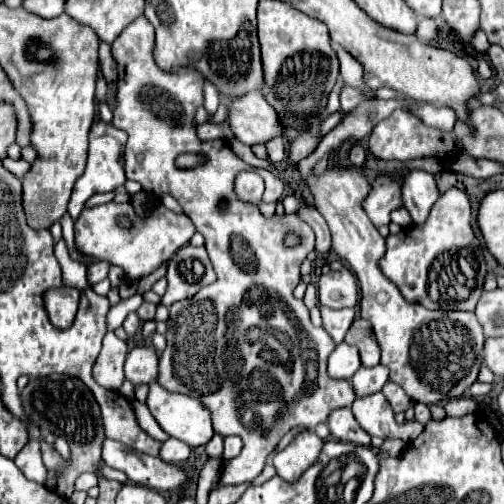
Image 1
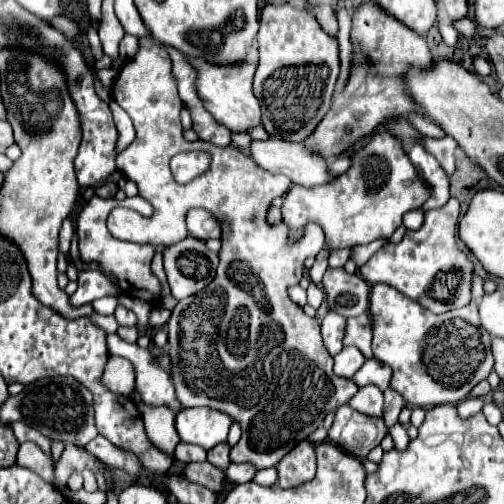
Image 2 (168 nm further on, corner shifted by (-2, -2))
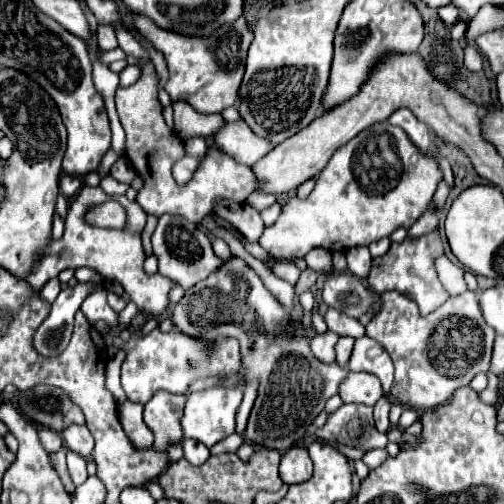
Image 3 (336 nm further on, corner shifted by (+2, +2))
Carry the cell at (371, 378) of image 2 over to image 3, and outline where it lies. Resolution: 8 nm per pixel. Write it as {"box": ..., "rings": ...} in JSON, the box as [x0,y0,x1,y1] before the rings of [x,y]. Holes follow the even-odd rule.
{"box":[347,337,393,395],"rings":[[[361,337],[355,341],[355,349],[353,355],[347,363],[349,371],[357,371],[357,373],[373,373],[381,379],[383,391],[385,395],[389,395],[391,383],[393,383],[393,361],[389,357],[389,353],[385,353],[385,349],[381,349],[381,345],[369,337]]]}

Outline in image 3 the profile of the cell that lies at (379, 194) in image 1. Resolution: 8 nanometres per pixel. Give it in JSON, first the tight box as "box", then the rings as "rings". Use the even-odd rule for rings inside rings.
{"box":[259,121,443,261],"rings":[[[389,121],[375,123],[335,151],[327,167],[319,173],[317,185],[309,193],[309,197],[287,197],[287,203],[281,207],[279,219],[271,227],[265,227],[263,235],[259,237],[259,245],[265,247],[277,261],[303,259],[311,249],[317,247],[341,251],[357,245],[369,245],[385,235],[391,235],[397,227],[411,227],[429,207],[441,179],[443,173],[437,161],[431,155],[421,155],[399,127],[393,127]]]}

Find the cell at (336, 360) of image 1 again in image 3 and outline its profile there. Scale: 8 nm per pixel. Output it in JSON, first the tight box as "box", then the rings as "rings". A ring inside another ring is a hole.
{"box":[335,337,355,367],"rings":[[[339,337],[337,345],[335,345],[335,353],[337,353],[337,363],[341,367],[347,367],[347,361],[353,353],[353,345],[355,345],[353,337]]]}

